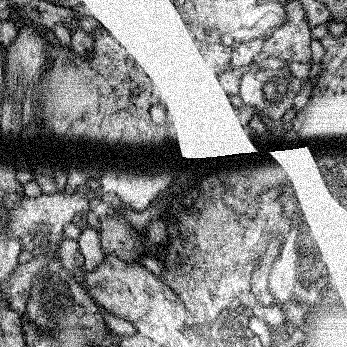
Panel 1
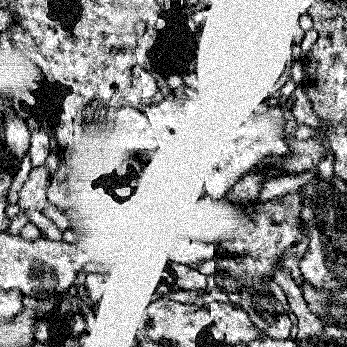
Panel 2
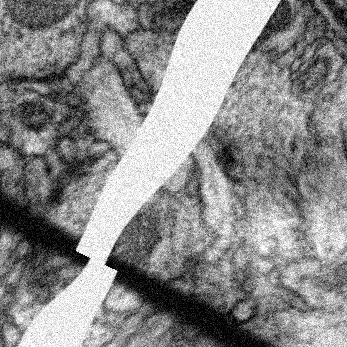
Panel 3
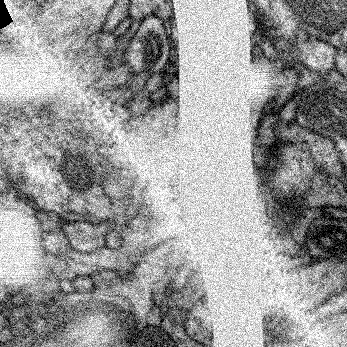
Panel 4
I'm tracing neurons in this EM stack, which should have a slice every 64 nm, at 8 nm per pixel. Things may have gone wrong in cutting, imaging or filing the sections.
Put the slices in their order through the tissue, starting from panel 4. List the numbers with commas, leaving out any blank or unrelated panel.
4, 2, 1, 3

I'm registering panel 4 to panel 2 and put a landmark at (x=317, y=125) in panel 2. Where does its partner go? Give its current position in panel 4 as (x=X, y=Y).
(x=284, y=56)

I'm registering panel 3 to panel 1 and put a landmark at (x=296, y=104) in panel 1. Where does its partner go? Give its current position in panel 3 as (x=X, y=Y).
(x=49, y=92)

